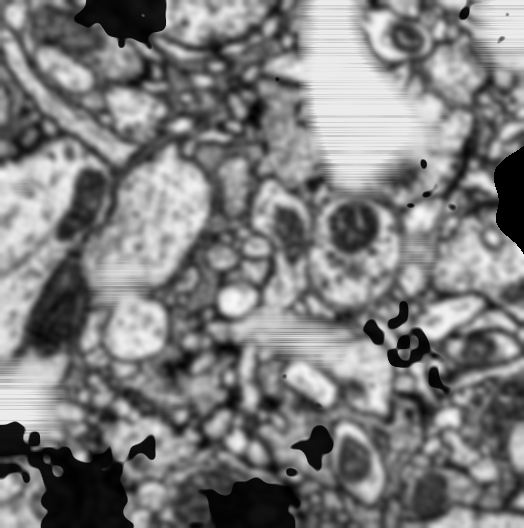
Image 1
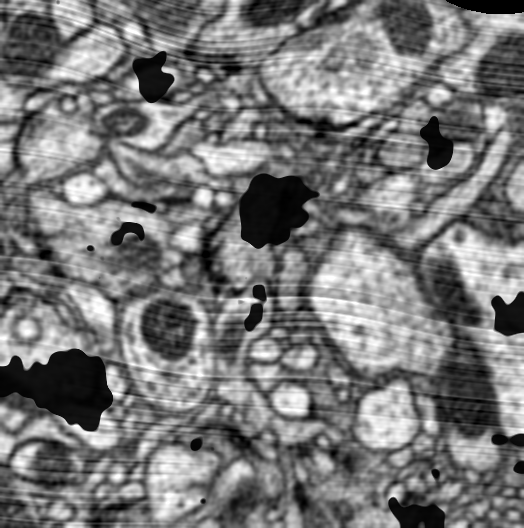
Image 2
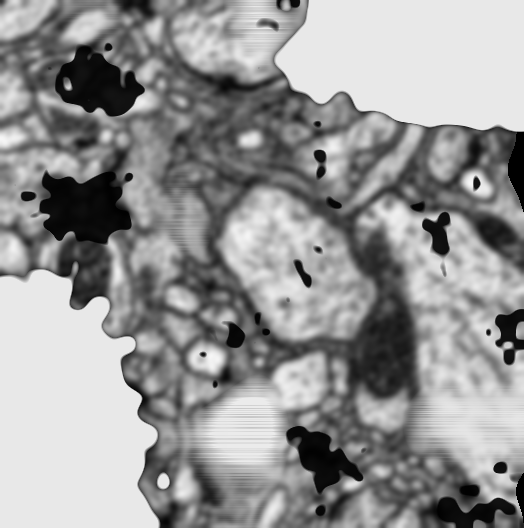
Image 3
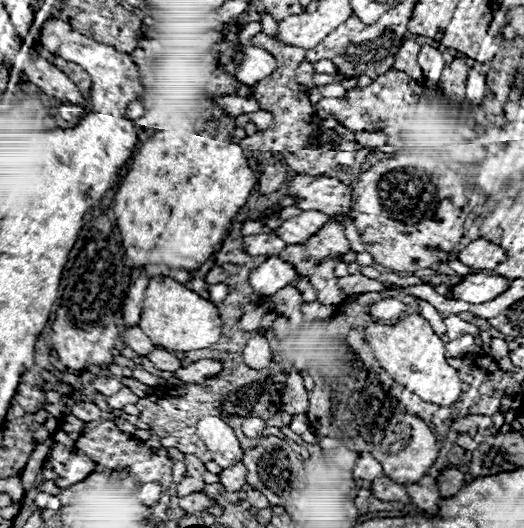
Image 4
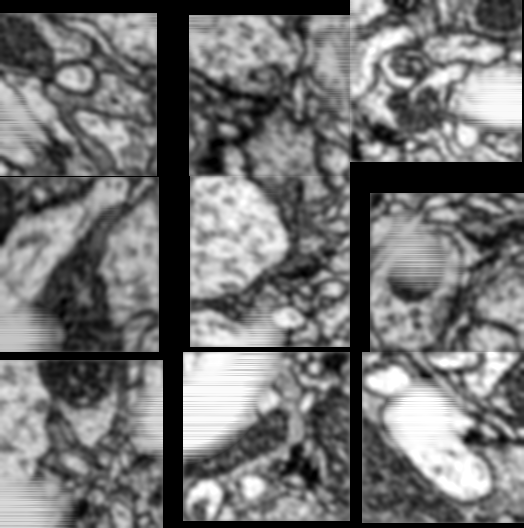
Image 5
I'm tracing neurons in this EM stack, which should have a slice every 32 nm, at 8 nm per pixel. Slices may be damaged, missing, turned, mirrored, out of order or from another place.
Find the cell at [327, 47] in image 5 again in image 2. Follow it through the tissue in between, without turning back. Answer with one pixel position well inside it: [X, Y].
[241, 128]

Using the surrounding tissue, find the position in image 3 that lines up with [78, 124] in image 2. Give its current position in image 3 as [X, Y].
[8, 82]

